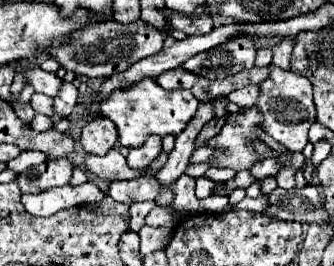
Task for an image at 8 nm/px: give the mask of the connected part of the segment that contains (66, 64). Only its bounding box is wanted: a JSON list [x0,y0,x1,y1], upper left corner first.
[53,20,169,78]

